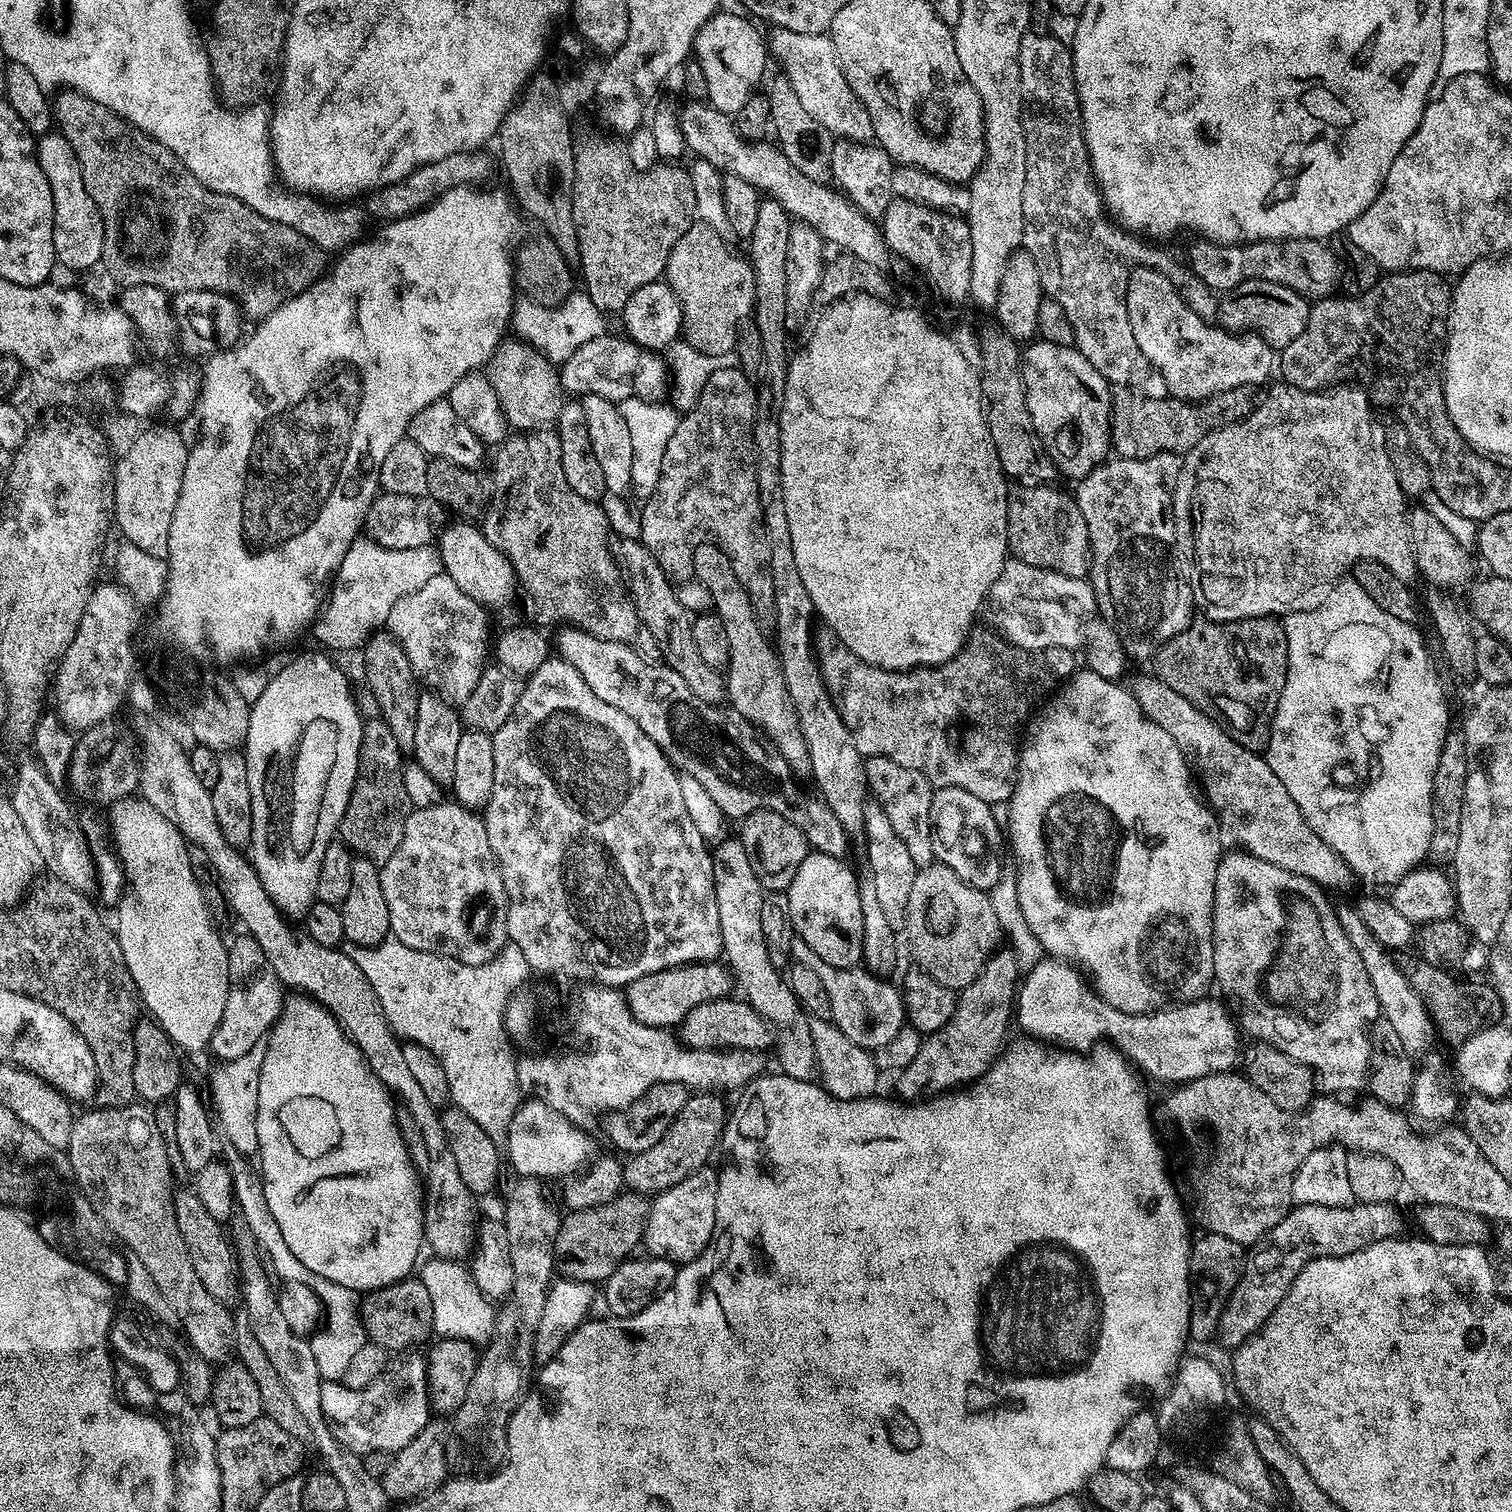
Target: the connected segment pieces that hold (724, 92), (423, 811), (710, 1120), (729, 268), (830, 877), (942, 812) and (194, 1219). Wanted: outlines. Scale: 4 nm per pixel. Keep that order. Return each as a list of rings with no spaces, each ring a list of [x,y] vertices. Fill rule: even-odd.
[[[717,11],[700,28],[695,40],[694,60],[700,64],[709,86],[707,103],[729,114],[743,113],[747,109],[748,100],[757,91],[764,67],[770,61],[765,37],[760,37],[759,30],[755,28],[757,25],[748,20],[732,12]]]
[[[459,802],[452,804],[432,804],[429,808],[420,808],[417,812],[407,813],[404,822],[402,842],[387,853],[385,864],[380,868],[380,881],[382,882],[382,898],[386,898],[386,906],[390,910],[391,935],[406,946],[414,950],[436,952],[439,956],[453,956],[458,962],[466,962],[470,966],[478,966],[490,962],[509,943],[508,938],[508,899],[504,883],[500,877],[500,867],[496,865],[494,854],[490,850],[490,842],[486,838],[486,826],[483,819],[475,811],[469,810]]]
[[[708,1092],[691,1095],[663,1138],[650,1149],[633,1153],[627,1159],[629,1161],[625,1161],[625,1187],[640,1196],[654,1196],[705,1167],[712,1150],[719,1145],[726,1122],[726,1108],[724,1112],[724,1104],[719,1098],[719,1095]]]
[[[694,222],[682,238],[670,250],[666,282],[674,290],[678,302],[682,306],[683,343],[689,344],[694,350],[709,358],[724,356],[736,344],[736,331],[744,319],[753,315],[756,307],[756,275],[751,263],[731,252],[730,244],[723,240],[714,229],[703,222]]]
[[[809,851],[803,857],[786,889],[789,917],[795,935],[804,939],[811,955],[830,962],[830,966],[854,968],[864,955],[864,919],[860,901],[860,881],[839,856]]]
[[[937,787],[932,798],[932,814],[930,821],[934,829],[934,856],[939,863],[945,864],[950,870],[954,870],[968,884],[975,888],[991,890],[999,882],[1002,866],[996,859],[1000,856],[1000,832],[1002,836],[1002,824],[996,821],[993,809],[986,801],[980,801],[967,789],[952,787]]]
[[[192,1190],[176,1192],[176,1217],[190,1258],[194,1262],[194,1270],[198,1270],[198,1278],[202,1278],[202,1286],[206,1286],[206,1290],[210,1290],[210,1294],[214,1294],[218,1302],[229,1306],[239,1305],[242,1300],[240,1273],[236,1271],[236,1253],[225,1225],[207,1212],[206,1206],[202,1206]]]

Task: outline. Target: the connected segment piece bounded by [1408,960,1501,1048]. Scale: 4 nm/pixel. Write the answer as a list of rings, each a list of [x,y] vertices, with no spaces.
[[[1423,960],[1408,969],[1408,977],[1413,989],[1417,990],[1421,1000],[1429,1013],[1439,1039],[1452,1045],[1453,1048],[1460,1047],[1476,1031],[1483,1027],[1488,1021],[1497,1019],[1501,1013],[1501,1000],[1491,983],[1484,985],[1462,982],[1448,974],[1447,969],[1430,964]]]

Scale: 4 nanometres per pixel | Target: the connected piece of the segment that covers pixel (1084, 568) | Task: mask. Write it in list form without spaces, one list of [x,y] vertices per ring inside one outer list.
[[[1024,482],[1021,488],[1013,487],[1008,493],[1008,550],[1011,557],[1025,561],[1027,565],[1050,569],[1064,577],[1085,579],[1091,568],[1091,549],[1088,542],[1086,518],[1076,505],[1075,495],[1071,491],[1059,492],[1048,482]]]

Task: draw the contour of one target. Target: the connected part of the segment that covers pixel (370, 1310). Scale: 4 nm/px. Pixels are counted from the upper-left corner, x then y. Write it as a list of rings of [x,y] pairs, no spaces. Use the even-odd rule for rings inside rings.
[[[418,1278],[399,1280],[390,1286],[367,1293],[362,1300],[360,1317],[364,1321],[367,1339],[388,1349],[392,1354],[407,1353],[415,1349],[412,1348],[415,1344],[427,1345],[428,1336],[433,1335],[434,1305],[430,1303],[426,1286]]]

